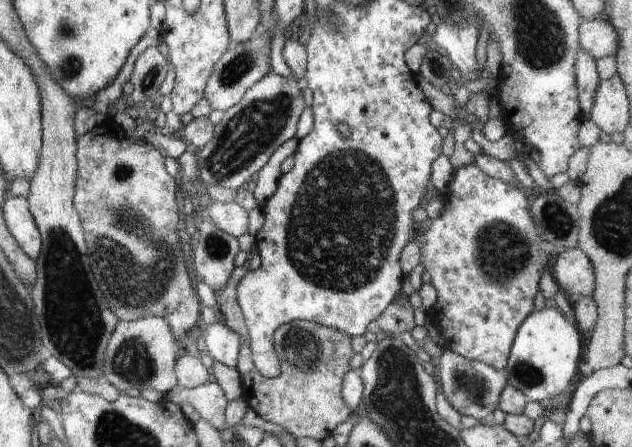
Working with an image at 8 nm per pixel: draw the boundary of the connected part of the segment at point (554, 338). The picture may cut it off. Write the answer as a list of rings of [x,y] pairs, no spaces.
[[[557,308],[532,310],[517,328],[506,368],[506,382],[517,388],[527,401],[545,403],[563,396],[575,376],[581,358],[582,332]]]

